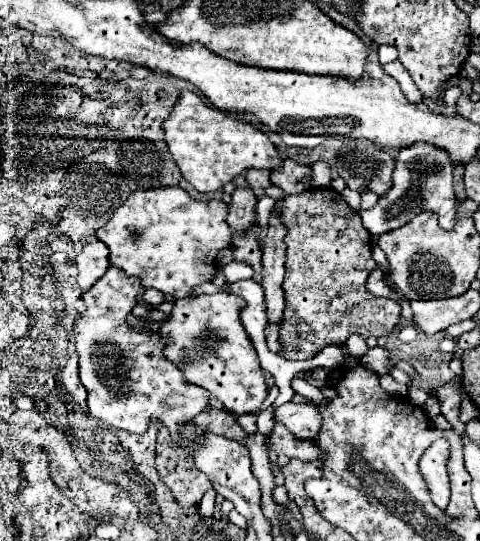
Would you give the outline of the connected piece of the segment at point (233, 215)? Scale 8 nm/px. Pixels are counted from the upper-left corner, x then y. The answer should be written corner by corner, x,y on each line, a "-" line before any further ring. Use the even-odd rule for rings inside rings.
236,189
232,193
232,203
228,205
228,217
226,223
234,231
246,231
256,223
256,195
252,189

